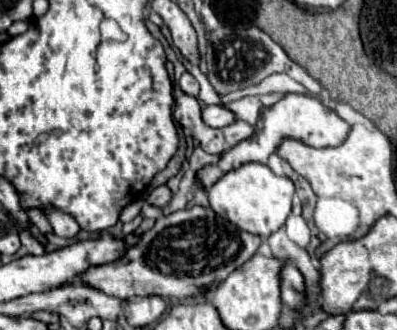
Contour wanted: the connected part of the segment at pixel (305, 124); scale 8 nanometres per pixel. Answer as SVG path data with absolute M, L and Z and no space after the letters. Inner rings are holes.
M286 94L280 102L276 102L270 108L264 108L260 112L258 128L254 128L254 134L248 140L242 140L232 150L224 152L220 156L218 164L208 164L208 166L200 168L196 172L196 178L204 188L210 188L220 176L238 168L240 164L248 164L248 162L266 164L268 156L280 148L280 140L294 138L294 140L300 140L312 148L326 148L326 146L342 144L344 138L348 136L348 130L350 130L350 126L336 112L326 108L318 98L306 96L306 94Z

